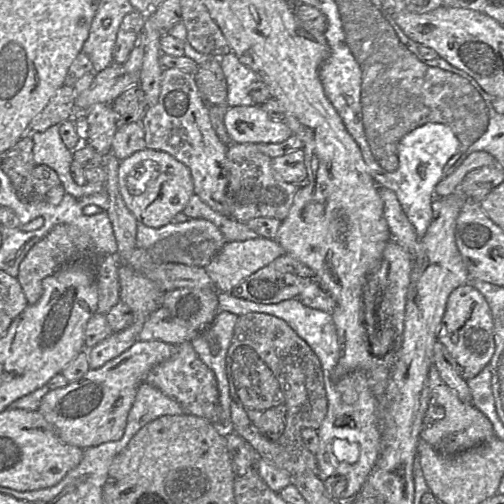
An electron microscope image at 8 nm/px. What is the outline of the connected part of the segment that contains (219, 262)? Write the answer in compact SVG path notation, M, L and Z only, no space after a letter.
M260 237L226 242L205 271L218 292L229 293L244 279L283 255L285 250L274 239Z

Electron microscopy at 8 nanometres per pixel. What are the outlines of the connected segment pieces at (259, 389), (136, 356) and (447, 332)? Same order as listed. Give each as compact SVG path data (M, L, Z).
M248 313L240 316L234 329L234 335L226 355L226 373L229 381L230 404L230 429L246 440L257 452L259 458L263 458L277 468L286 470L292 476L303 473L317 474L317 460L303 443L301 431L304 428L317 430L327 413L327 397L324 385L323 370L320 361L310 346L301 339L296 332L282 319L266 313Z
M137 340L125 352L97 369L89 371L64 387L48 391L39 411L64 443L87 449L105 442L119 440L124 433L130 409L139 386L149 371L168 360L176 345L158 340Z
M470 282L455 288L449 295L438 342L446 347L465 380L474 378L489 365L495 351L494 319L487 300Z

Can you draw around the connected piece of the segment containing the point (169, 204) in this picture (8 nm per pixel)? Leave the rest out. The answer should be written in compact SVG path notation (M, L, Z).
M148 148L120 161L118 186L125 205L137 221L152 228L171 223L194 195L193 179L188 167L166 152Z

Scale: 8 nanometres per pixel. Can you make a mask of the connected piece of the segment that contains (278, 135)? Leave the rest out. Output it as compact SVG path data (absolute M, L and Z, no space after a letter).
M261 105L230 107L224 125L234 143L282 143L294 135L285 122L272 120Z

